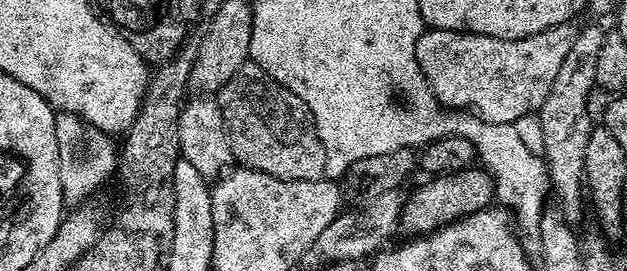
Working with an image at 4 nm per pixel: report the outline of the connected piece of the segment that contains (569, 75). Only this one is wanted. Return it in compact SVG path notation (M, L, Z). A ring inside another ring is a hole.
M586 25L577 30L572 51L568 51L568 59L564 59L564 67L560 67L560 75L556 75L556 83L552 83L552 91L540 110L541 152L544 154L548 185L552 193L554 189L566 213L576 212L578 200L584 197L584 143L588 143L592 128L590 117L586 114L586 104L590 101L590 92L596 89L594 68L607 36L607 30L602 30L598 25Z

